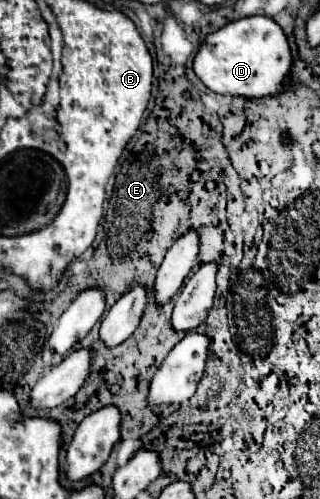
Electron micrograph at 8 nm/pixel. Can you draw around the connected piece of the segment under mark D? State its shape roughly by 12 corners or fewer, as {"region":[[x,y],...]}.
{"region":[[271,18],[205,36],[193,60],[217,94],[277,94],[291,50]]}

